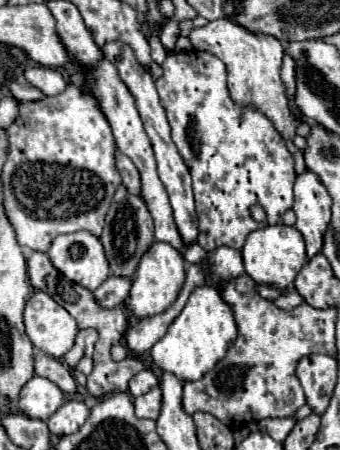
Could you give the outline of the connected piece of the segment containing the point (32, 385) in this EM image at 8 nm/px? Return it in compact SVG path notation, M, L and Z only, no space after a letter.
M34 376L20 392L20 410L36 420L48 420L64 404L64 392L46 378Z

